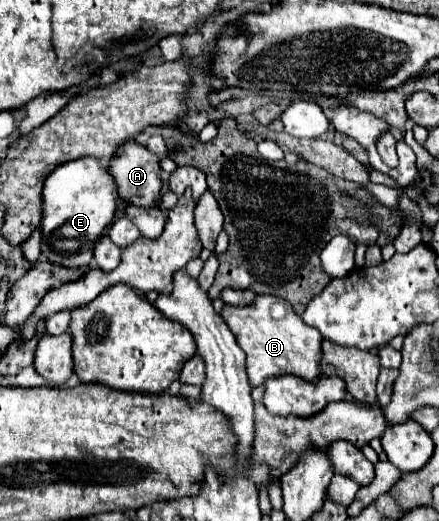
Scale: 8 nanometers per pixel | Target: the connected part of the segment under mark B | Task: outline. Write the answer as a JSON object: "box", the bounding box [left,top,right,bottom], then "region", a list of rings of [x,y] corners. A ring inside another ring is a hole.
{"box":[221,295,323,387],"region":[[[259,295],[259,299],[247,307],[225,305],[221,317],[233,331],[239,347],[247,353],[247,375],[253,387],[263,385],[267,377],[285,373],[303,377],[305,381],[317,381],[323,375],[323,337],[317,333],[317,329],[305,325],[301,317],[291,309],[291,305],[287,305],[287,301],[271,295]]]}

